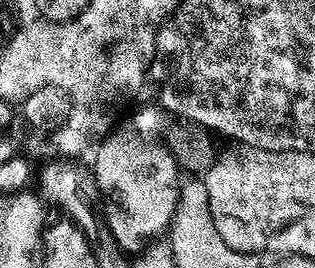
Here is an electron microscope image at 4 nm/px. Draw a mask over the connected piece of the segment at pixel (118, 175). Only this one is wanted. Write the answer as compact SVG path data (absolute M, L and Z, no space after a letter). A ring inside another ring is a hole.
M134 131L118 132L107 133L93 150L95 186L118 200L119 207L126 212L126 225L136 236L150 237L161 229L169 230L180 188L178 164L165 145L151 143Z

